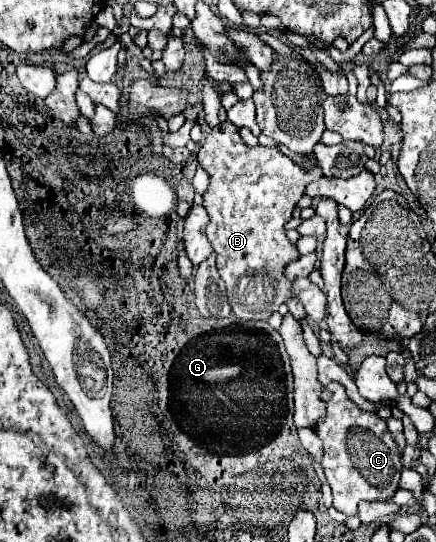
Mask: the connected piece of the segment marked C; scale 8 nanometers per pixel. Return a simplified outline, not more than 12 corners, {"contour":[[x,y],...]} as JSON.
{"contour":[[323,390],[315,428],[333,506],[399,488],[399,448],[385,420]]}

